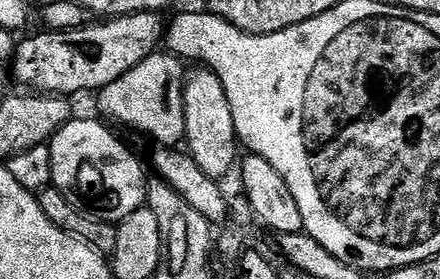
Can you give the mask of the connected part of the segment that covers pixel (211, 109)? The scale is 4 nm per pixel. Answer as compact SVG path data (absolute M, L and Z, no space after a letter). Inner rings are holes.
M191 70L182 88L186 122L184 143L196 165L200 165L200 169L204 169L204 173L208 173L214 179L222 181L225 180L226 170L233 165L234 158L235 163L239 158L240 144L238 135L234 132L232 105L228 105L228 93L224 93L224 85L220 85L213 71L201 70Z

